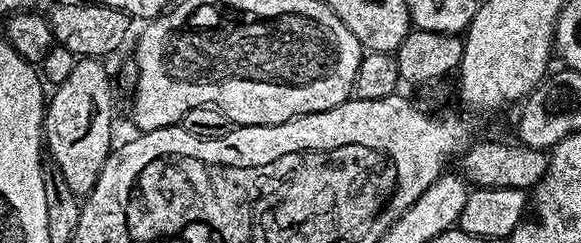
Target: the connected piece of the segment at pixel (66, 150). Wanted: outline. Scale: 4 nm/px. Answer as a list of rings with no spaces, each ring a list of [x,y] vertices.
[[[82,57],[71,67],[71,75],[52,90],[45,107],[43,143],[53,156],[52,164],[62,172],[63,181],[78,198],[95,187],[99,171],[113,145],[113,85],[109,73],[96,57]]]

